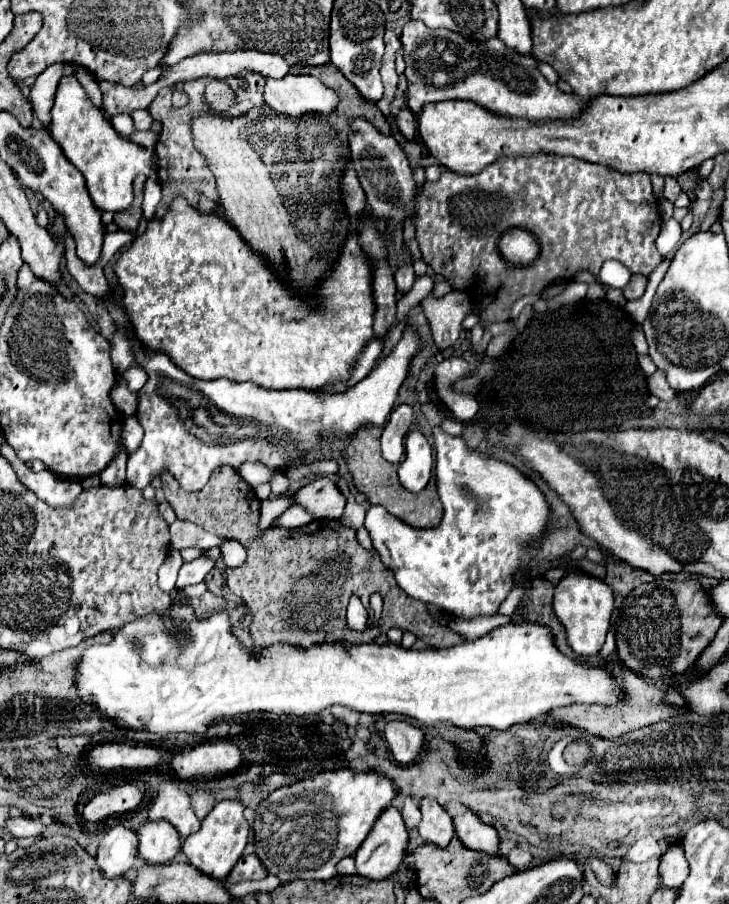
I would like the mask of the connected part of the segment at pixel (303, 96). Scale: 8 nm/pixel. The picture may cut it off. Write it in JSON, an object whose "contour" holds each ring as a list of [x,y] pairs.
{"contour":[[[286,74],[280,80],[266,78],[264,102],[276,112],[296,118],[308,112],[330,114],[338,98],[314,76]]]}

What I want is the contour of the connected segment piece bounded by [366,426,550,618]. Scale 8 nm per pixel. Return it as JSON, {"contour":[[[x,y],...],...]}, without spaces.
{"contour":[[[440,426],[434,428],[434,440],[438,456],[438,494],[444,502],[442,524],[430,530],[414,528],[392,516],[382,506],[370,506],[366,512],[366,530],[378,556],[394,572],[396,582],[410,598],[436,604],[462,618],[480,614],[492,616],[498,612],[500,602],[512,590],[512,576],[538,550],[536,544],[542,540],[548,526],[550,508],[536,484],[522,476],[512,464],[488,458],[476,450],[468,450],[460,436],[450,436],[442,432]]]}

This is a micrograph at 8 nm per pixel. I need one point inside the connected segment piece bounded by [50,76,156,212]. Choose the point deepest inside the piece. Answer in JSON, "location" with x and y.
{"location":[109,162]}

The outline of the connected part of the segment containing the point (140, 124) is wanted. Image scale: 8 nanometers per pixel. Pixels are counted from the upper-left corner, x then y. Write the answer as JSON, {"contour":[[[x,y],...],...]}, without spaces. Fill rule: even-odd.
{"contour":[[[134,110],[130,116],[134,120],[136,130],[148,130],[152,126],[152,116],[146,110]]]}

